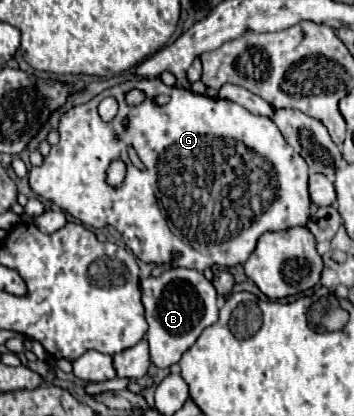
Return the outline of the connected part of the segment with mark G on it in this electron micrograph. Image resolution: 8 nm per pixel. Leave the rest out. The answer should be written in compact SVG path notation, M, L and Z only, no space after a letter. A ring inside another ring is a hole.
M160 78L130 80L120 86L104 90L102 94L94 96L90 102L82 106L74 106L72 110L68 110L60 118L58 134L60 134L60 142L52 146L50 154L44 158L44 164L28 172L32 190L38 196L60 206L64 212L72 214L84 226L92 226L92 228L104 228L108 224L114 226L122 234L124 244L142 262L170 264L174 268L178 266L194 268L198 272L216 264L218 266L242 265L255 250L256 242L264 232L286 230L292 226L306 226L308 222L310 216L308 164L300 154L296 154L296 150L292 150L292 146L284 140L282 132L270 118L250 114L248 110L244 110L240 104L232 100L194 94L192 90L178 88L178 86L170 88L162 84ZM134 88L146 90L146 98L138 106L130 106L126 102L126 92ZM156 94L168 94L170 102L160 108L154 106L152 98ZM106 96L114 96L120 104L118 114L110 124L102 122L102 118L96 112L96 106ZM114 132L120 136L120 140L114 140ZM130 146L136 150L138 160L144 164L142 170L134 166L132 160L128 158ZM114 158L122 158L128 166L122 188L118 190L106 184L106 168ZM238 244L240 244L240 257L228 256L232 248Z

